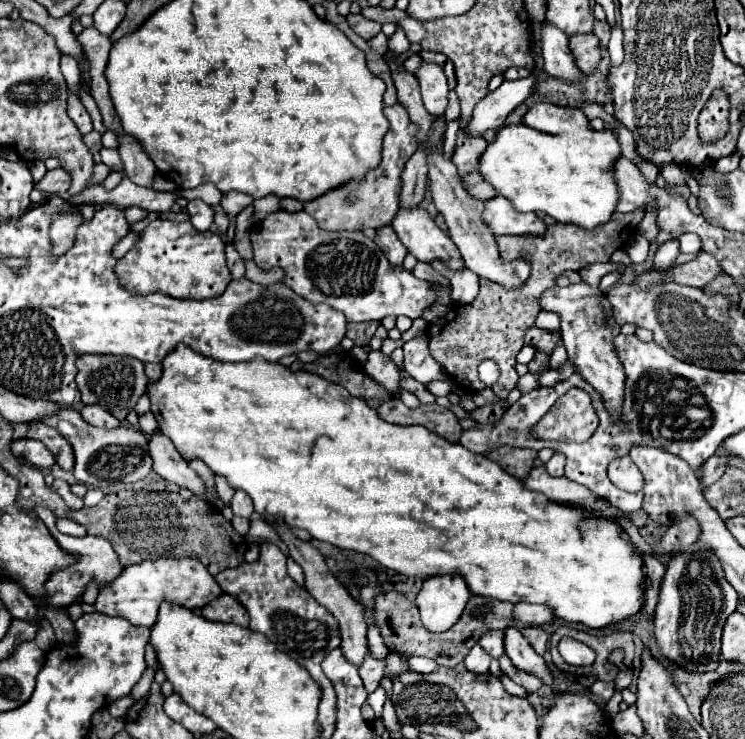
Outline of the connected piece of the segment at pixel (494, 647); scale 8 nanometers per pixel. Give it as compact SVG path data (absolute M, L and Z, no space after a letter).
M489 632L489 634L485 634L481 640L479 640L479 644L493 656L493 658L499 658L499 656L503 656L505 654L505 644L503 644L503 632Z

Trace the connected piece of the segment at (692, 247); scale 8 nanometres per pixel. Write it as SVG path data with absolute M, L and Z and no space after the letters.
M683 234L679 238L679 244L681 244L683 254L699 254L701 252L701 242L697 242L695 234Z

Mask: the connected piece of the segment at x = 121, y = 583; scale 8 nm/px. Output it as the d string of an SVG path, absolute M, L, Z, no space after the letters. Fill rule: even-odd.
M157 558L157 560L145 560L141 564L127 566L123 574L117 578L117 582L105 586L99 590L95 610L107 616L119 616L135 626L147 626L151 628L157 620L159 604L179 604L189 610L203 608L217 596L221 596L223 590L215 582L215 578L207 572L207 568L195 560L195 558Z

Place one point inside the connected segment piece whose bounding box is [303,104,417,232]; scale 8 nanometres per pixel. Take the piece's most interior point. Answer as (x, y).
(373, 202)

